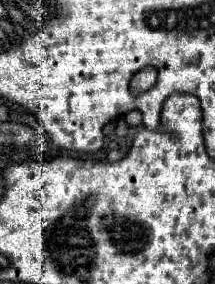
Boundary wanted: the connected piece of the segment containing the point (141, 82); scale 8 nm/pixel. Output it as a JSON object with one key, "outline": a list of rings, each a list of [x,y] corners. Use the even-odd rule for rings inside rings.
{"outline":[[[146,67],[137,72],[130,82],[130,90],[138,95],[151,89],[157,80],[157,70],[154,67]]]}

